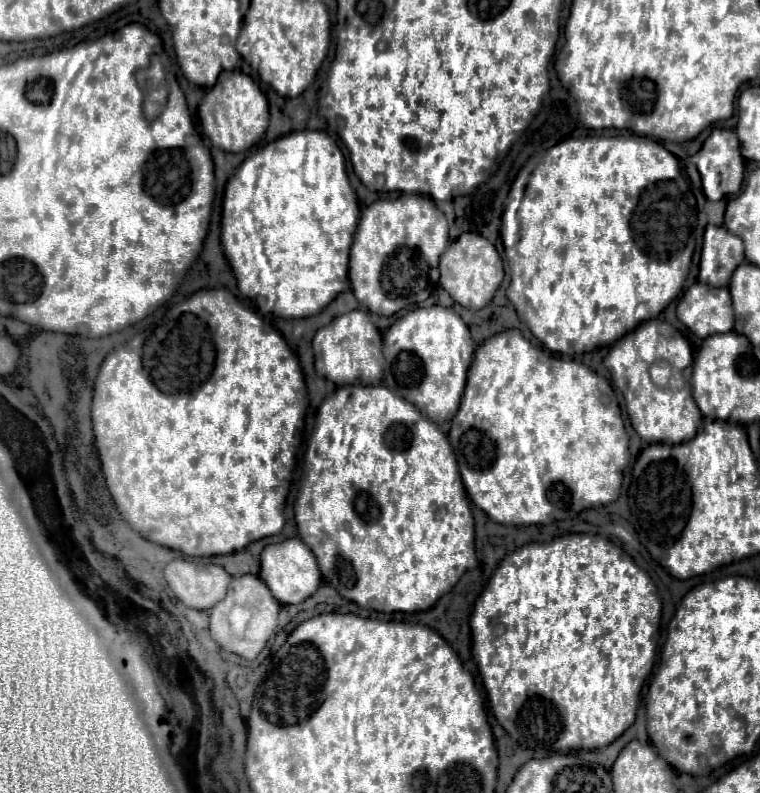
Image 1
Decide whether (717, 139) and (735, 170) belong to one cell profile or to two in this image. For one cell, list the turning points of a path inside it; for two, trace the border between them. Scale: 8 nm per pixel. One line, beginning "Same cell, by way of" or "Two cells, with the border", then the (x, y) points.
Same cell, by way of (735, 161)

